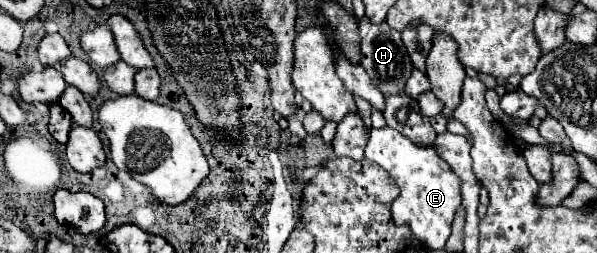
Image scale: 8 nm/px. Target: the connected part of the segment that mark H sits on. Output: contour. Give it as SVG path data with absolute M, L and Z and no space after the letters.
M367 18L359 20L359 36L361 36L361 66L369 72L373 84L387 94L403 94L405 80L409 80L409 72L413 72L413 64L409 60L407 48L401 40L401 34L393 32L387 22L371 24Z

